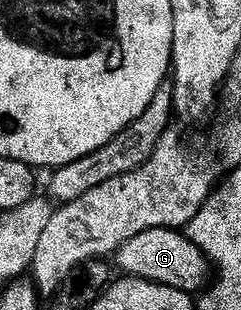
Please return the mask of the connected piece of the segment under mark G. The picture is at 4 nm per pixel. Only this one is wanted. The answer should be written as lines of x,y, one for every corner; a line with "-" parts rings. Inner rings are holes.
154,228
129,238
114,253
114,263
124,277
148,280
154,284
164,284
188,294
199,294
208,287
213,269
206,254
182,231
173,228
-
116,260
116,261
115,261

